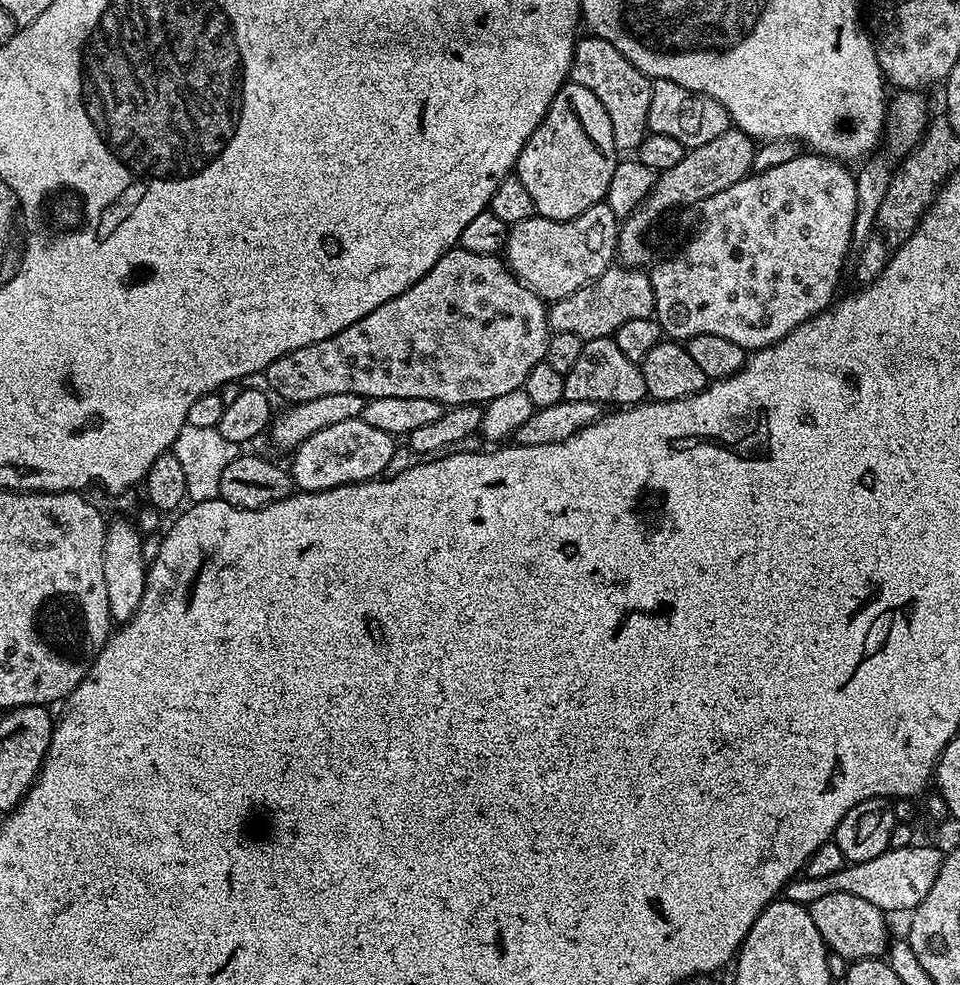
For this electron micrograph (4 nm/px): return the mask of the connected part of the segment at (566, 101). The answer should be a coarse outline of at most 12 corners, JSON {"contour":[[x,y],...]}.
{"contour":[[565,82],[514,175],[537,216],[607,197],[618,149],[602,102]]}

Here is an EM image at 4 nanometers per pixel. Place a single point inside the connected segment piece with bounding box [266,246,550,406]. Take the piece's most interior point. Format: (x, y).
(467, 332)

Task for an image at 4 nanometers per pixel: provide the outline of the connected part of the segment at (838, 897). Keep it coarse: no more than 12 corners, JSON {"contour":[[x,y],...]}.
{"contour":[[850,893],[810,906],[833,956],[879,959],[887,917]]}

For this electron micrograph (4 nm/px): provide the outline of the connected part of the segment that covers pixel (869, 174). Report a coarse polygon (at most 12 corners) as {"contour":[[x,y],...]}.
{"contour":[[923,91],[888,102],[881,154],[856,178],[852,248],[874,236],[898,162],[928,129]]}

